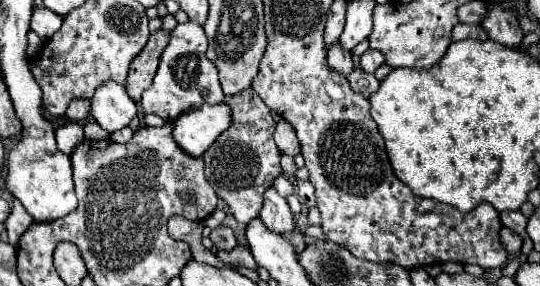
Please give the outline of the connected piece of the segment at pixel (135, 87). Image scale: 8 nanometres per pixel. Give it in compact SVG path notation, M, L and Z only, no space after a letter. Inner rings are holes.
M155 31L149 37L147 45L137 55L137 59L133 59L129 75L127 75L127 81L125 81L125 89L127 89L129 97L135 103L139 103L141 101L141 93L145 89L149 89L149 85L151 85L151 81L155 77L157 65L159 65L159 55L161 55L163 47L167 45L167 41L169 41L169 33Z

